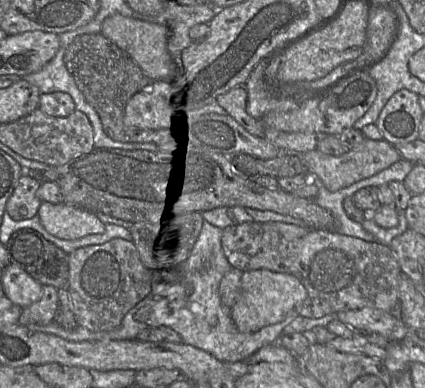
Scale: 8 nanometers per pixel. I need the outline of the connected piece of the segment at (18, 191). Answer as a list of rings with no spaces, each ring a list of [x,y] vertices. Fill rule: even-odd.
[[[24,173],[6,204],[6,212],[14,220],[29,219],[37,215],[42,201],[36,193],[41,182]]]

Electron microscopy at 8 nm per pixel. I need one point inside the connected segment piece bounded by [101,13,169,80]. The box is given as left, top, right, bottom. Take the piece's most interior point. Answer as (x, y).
(146, 43)

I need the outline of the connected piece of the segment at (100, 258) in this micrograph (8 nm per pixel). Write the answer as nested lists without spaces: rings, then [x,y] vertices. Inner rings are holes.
[[[114,238],[102,244],[81,247],[69,254],[69,293],[78,326],[90,331],[110,331],[120,326],[124,316],[151,291],[155,267],[144,259],[130,239]]]

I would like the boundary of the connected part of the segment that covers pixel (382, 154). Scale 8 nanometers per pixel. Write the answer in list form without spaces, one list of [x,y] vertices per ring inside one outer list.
[[[367,138],[357,148],[349,150],[340,156],[326,155],[316,149],[308,151],[301,156],[310,178],[323,183],[330,192],[335,192],[359,180],[370,177],[402,159],[395,146],[386,140]]]

